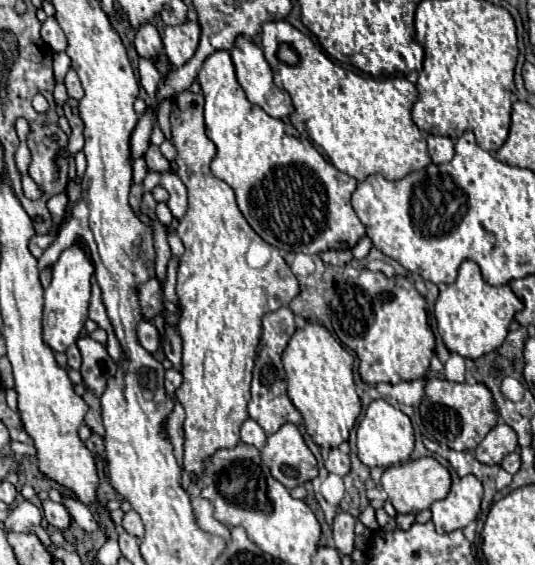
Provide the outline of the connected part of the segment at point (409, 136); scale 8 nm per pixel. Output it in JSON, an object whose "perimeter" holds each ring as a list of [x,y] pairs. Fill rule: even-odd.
{"perimeter":[[[268,21],[262,27],[262,51],[268,65],[272,67],[274,85],[290,93],[290,99],[294,105],[294,113],[290,115],[290,121],[304,123],[304,131],[308,133],[308,137],[322,147],[322,151],[326,153],[326,157],[336,169],[354,177],[356,181],[364,181],[368,175],[374,175],[374,173],[382,173],[384,179],[396,181],[400,177],[406,177],[412,171],[424,169],[430,163],[430,157],[426,151],[426,137],[418,131],[418,127],[410,119],[410,109],[418,97],[414,83],[410,83],[408,79],[380,81],[380,79],[358,75],[354,71],[346,71],[334,61],[330,61],[324,55],[324,51],[314,45],[310,37],[300,33],[288,21]],[[284,43],[296,53],[296,59],[300,57],[300,63],[296,63],[296,67],[280,59],[278,51]]]}

